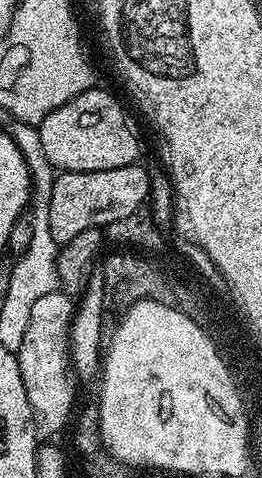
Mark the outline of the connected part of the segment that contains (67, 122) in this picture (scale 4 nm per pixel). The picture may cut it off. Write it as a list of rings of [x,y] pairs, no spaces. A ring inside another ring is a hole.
[[[93,86],[70,98],[58,110],[46,114],[38,126],[40,148],[44,156],[60,172],[93,172],[114,170],[118,166],[137,163],[140,136],[128,112],[104,88]]]

